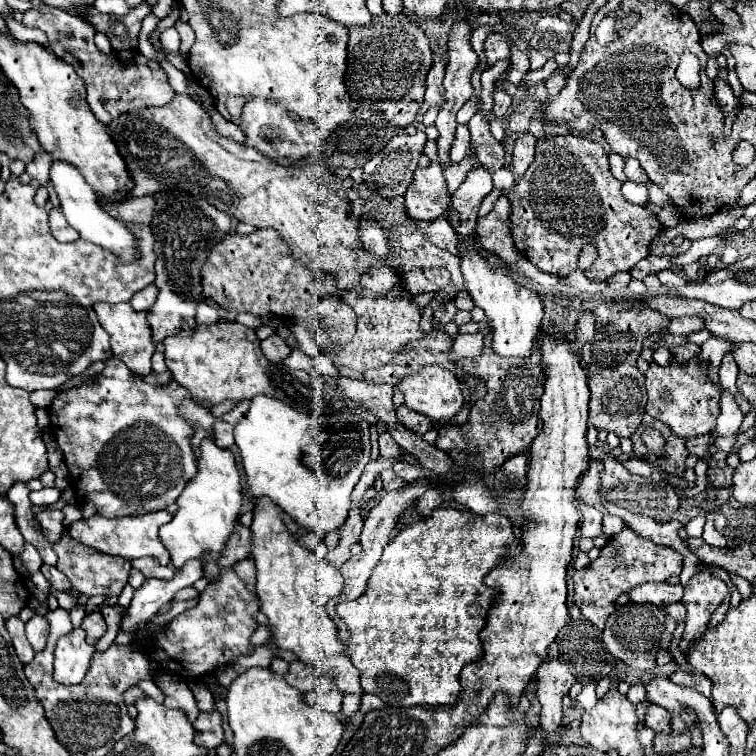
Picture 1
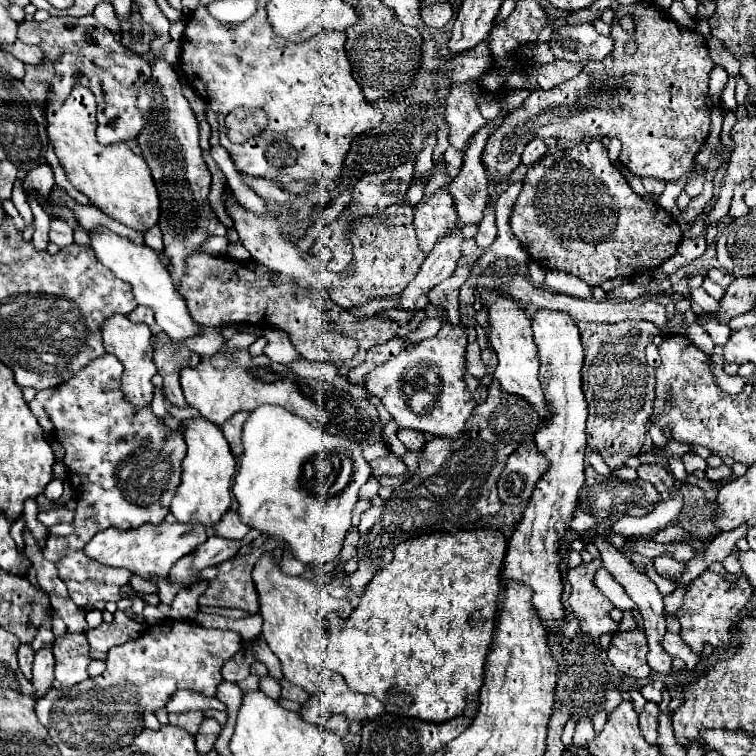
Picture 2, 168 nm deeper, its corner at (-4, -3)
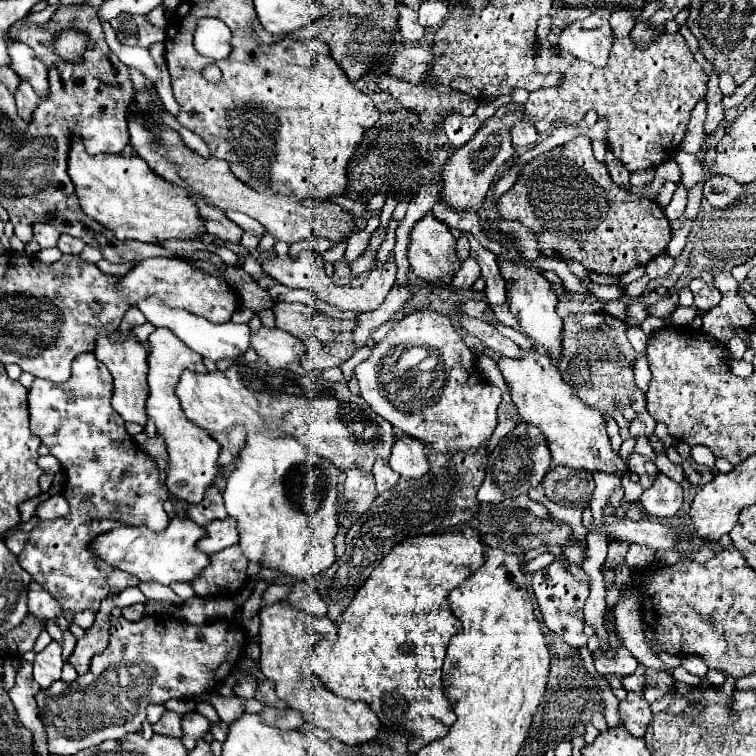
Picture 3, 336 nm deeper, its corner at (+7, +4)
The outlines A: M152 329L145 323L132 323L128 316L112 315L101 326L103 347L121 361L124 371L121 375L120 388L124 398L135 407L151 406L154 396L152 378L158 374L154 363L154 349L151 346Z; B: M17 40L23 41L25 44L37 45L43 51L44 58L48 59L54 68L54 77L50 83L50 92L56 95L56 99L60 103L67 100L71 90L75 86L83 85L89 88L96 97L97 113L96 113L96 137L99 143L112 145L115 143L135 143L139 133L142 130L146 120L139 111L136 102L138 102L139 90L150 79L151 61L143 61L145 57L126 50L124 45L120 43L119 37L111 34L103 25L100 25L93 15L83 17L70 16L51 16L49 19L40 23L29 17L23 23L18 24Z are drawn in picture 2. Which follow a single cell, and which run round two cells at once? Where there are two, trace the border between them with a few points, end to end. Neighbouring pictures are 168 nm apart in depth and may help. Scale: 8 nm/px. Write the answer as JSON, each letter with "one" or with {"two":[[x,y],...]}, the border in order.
{"A":"one","B":"one"}

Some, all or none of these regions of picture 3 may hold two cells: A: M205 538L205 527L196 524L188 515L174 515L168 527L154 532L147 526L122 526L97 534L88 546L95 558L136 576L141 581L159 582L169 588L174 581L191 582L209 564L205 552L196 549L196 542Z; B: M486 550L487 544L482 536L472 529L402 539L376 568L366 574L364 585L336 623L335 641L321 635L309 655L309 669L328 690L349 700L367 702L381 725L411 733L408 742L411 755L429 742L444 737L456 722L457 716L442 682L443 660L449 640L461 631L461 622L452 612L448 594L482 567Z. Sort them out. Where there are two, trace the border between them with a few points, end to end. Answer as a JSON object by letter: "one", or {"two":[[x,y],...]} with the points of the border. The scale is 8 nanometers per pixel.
{"A":"one","B":"one"}

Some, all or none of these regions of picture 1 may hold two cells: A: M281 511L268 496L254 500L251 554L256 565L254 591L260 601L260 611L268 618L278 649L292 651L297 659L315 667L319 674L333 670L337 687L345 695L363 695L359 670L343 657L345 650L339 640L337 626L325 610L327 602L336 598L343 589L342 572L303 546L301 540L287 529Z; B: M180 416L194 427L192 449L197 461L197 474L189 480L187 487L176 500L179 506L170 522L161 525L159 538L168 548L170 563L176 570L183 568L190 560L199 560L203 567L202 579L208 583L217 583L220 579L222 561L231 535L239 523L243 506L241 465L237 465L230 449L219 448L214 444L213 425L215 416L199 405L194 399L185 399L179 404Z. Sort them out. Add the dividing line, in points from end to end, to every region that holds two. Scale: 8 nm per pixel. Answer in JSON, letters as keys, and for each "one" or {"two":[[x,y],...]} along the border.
{"A":"one","B":{"two":[[213,441],[206,438],[200,444],[198,461]]}}

